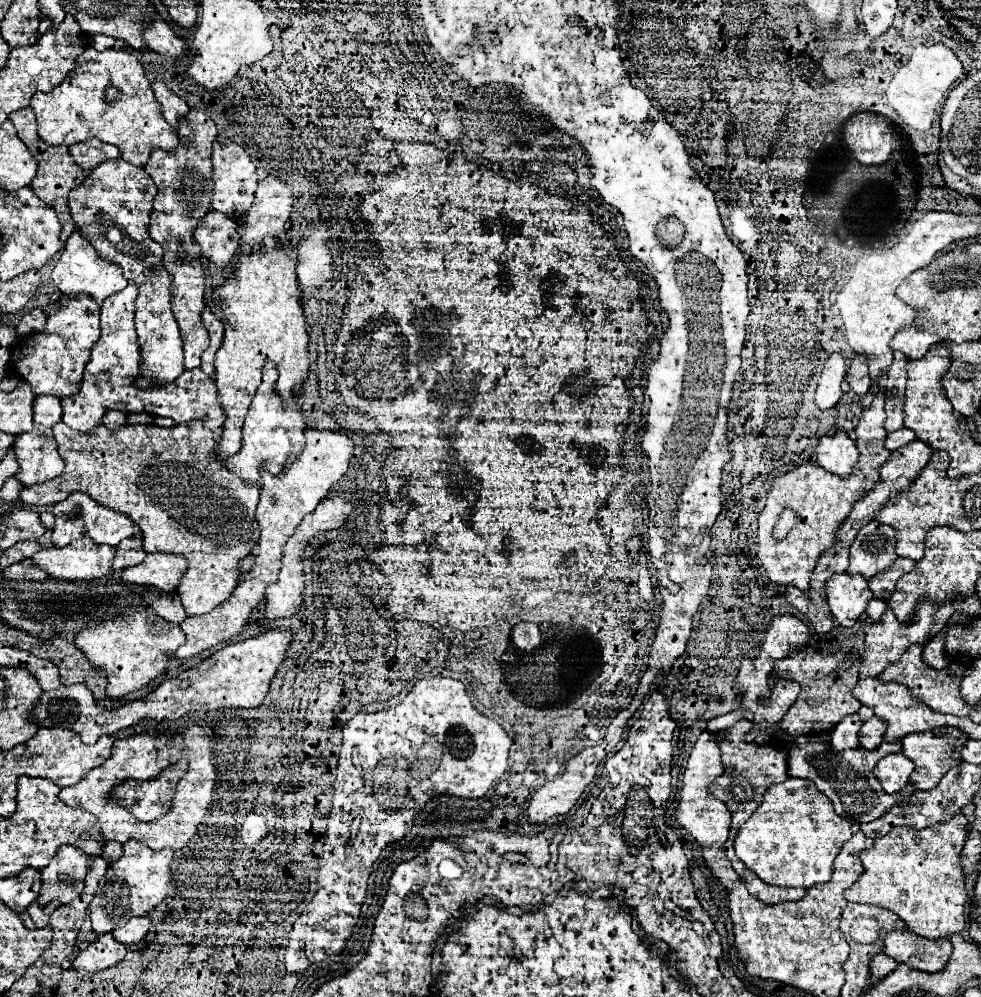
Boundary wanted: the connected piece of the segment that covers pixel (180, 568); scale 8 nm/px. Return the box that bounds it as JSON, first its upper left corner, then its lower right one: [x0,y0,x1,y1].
[122,553,186,591]

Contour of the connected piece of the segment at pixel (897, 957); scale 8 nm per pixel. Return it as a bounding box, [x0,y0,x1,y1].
[884,927,952,973]

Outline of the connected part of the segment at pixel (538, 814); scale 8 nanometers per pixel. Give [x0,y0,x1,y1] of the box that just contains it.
[528,747,612,823]

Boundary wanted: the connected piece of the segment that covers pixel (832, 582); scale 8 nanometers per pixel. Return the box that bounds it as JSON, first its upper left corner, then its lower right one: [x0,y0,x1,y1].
[826,573,872,627]

